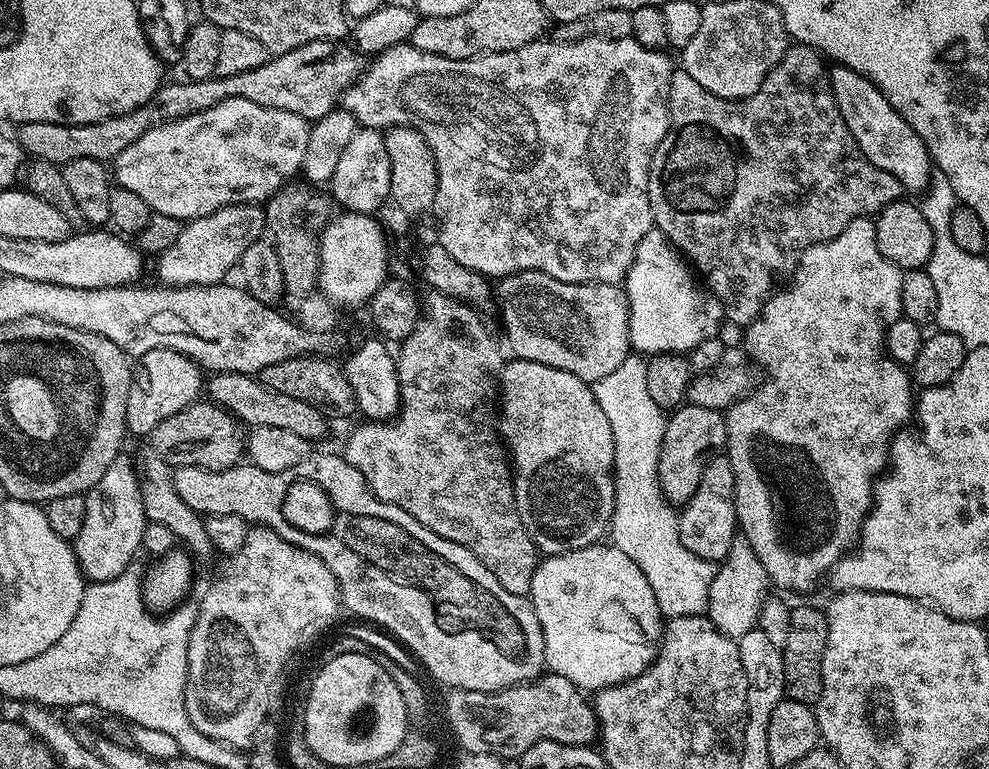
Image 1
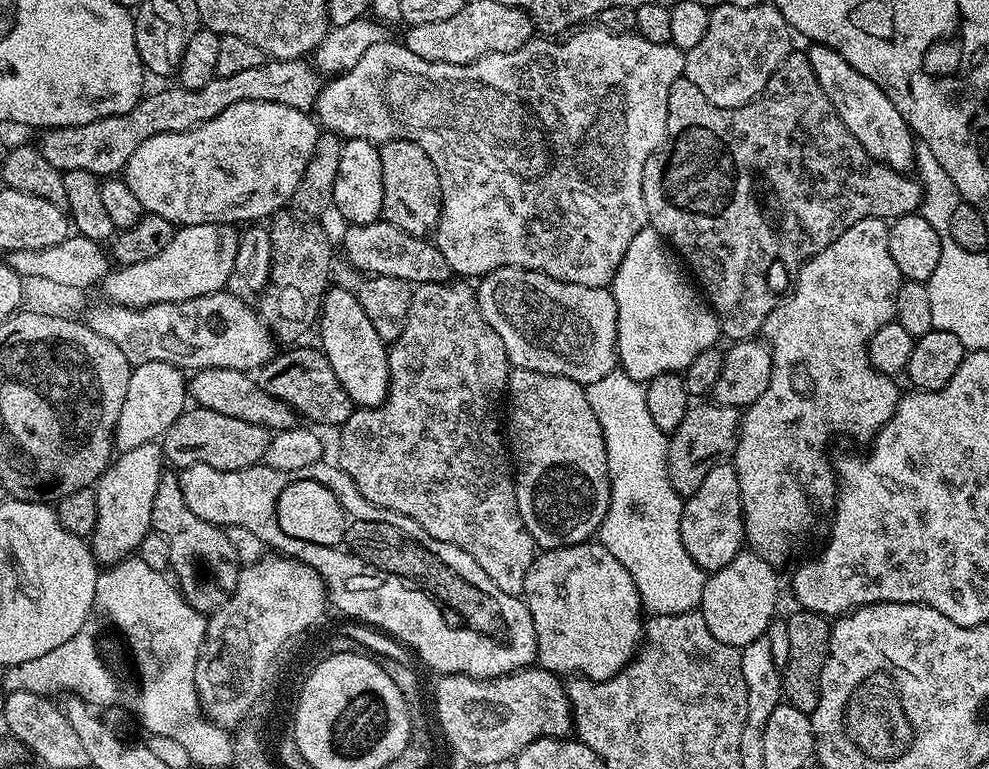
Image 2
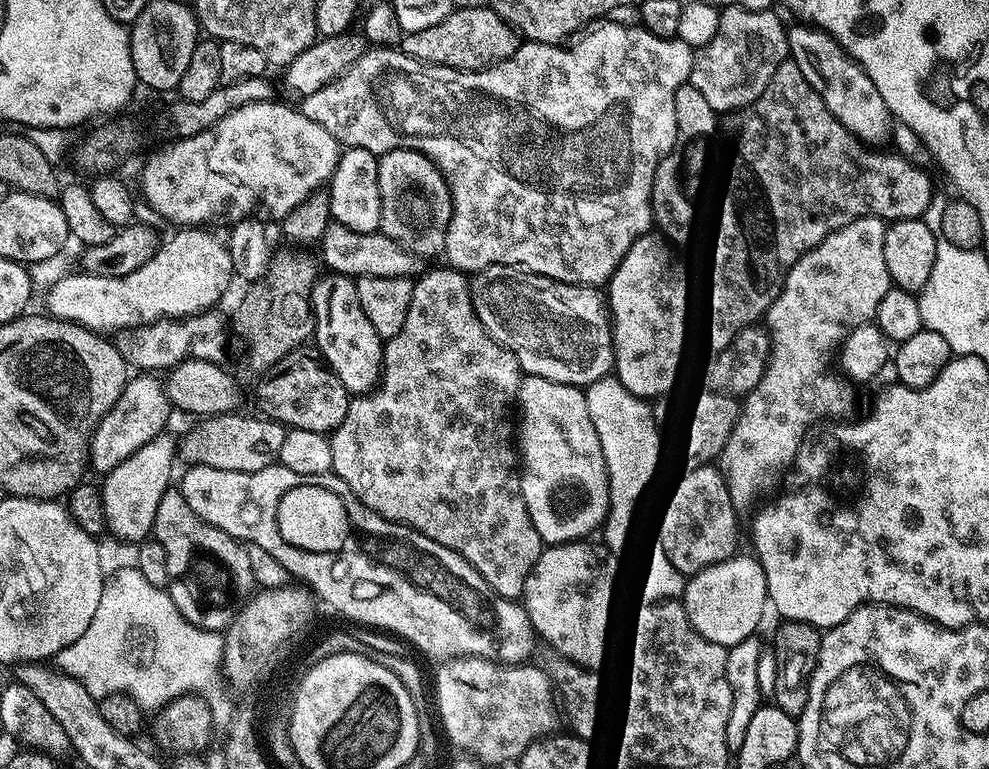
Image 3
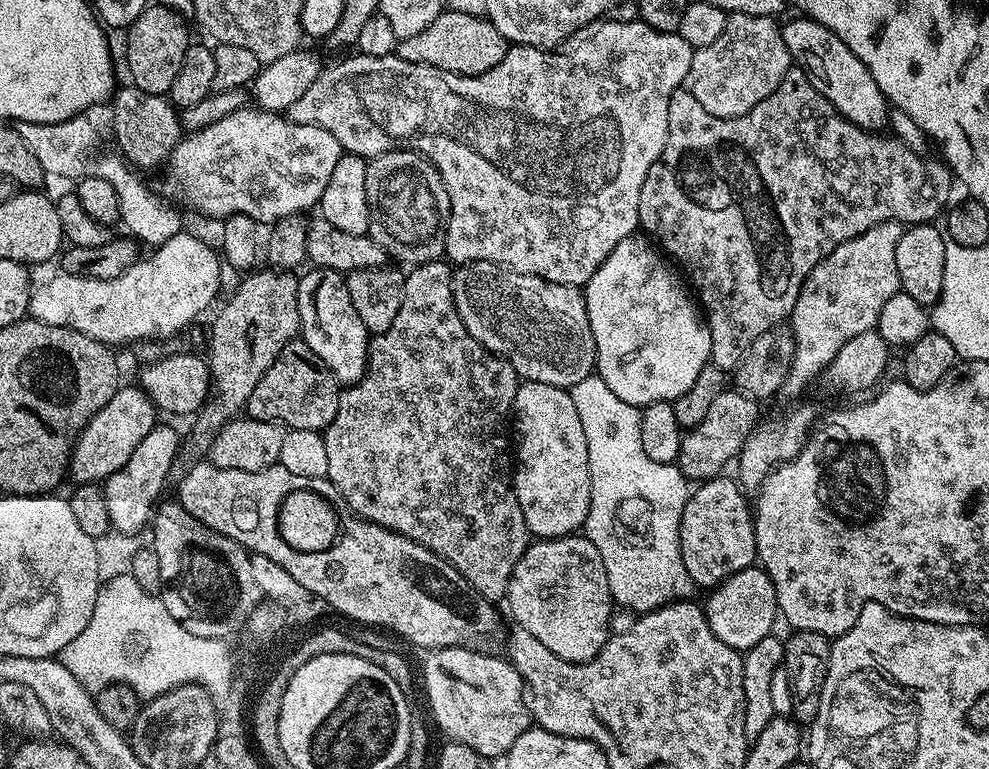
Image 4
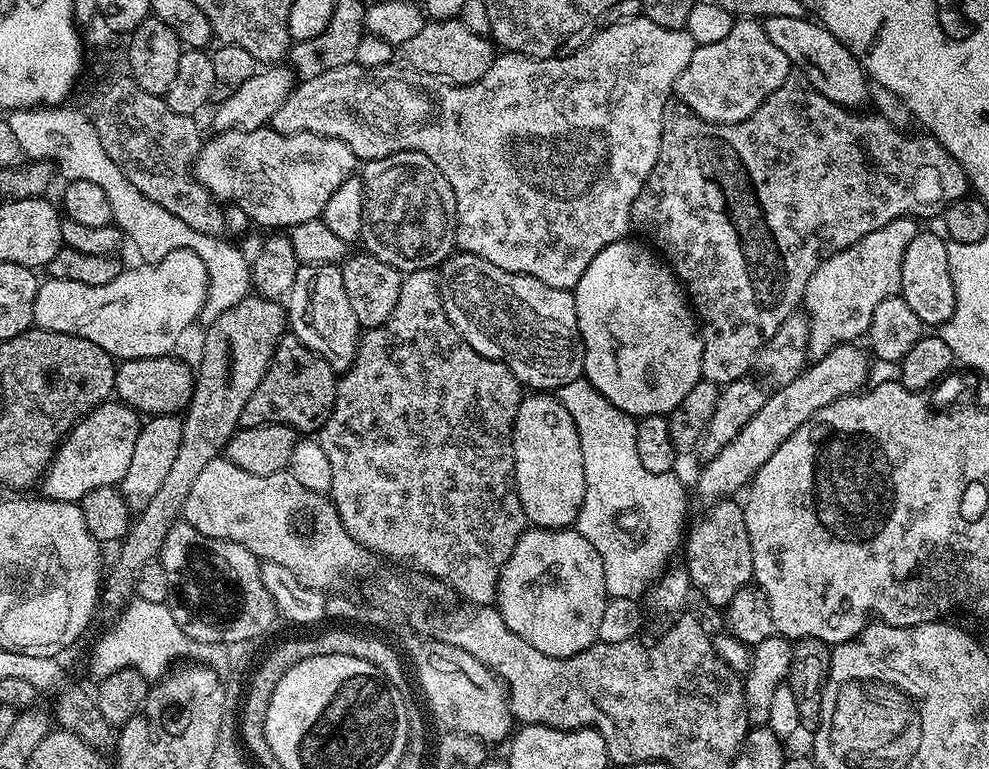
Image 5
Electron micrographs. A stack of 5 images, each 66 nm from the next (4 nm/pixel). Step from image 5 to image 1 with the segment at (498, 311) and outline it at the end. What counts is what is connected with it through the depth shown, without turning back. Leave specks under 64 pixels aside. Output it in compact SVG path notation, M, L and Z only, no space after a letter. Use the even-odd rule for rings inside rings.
M516 272L495 285L494 300L500 303L500 320L515 359L542 362L589 382L625 367L632 343L628 296L620 284L571 284L541 272Z

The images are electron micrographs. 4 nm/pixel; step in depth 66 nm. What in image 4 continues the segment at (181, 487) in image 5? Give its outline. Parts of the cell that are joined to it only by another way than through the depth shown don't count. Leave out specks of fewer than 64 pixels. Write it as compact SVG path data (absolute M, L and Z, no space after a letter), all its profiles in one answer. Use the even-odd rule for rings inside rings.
M284 270L267 271L260 272L257 276L252 276L254 274L245 275L240 289L229 298L228 305L217 314L216 321L212 324L212 337L208 340L206 359L208 368L212 372L214 395L198 413L200 421L197 422L196 428L200 432L215 434L219 432L223 424L227 424L229 420L233 419L239 413L236 411L239 408L241 411L247 405L254 386L258 386L262 374L266 374L266 370L275 362L278 354L282 354L286 345L301 335L300 303L302 300L298 295L297 277Z

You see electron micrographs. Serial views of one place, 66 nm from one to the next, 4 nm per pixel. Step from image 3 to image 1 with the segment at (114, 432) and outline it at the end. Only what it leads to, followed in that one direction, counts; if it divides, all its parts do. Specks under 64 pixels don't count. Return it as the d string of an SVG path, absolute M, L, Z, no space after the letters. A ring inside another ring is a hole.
M155 348L135 361L130 382L130 394L126 402L126 426L131 435L147 437L158 422L166 422L178 410L197 403L201 399L206 376L200 365L189 356L169 348Z

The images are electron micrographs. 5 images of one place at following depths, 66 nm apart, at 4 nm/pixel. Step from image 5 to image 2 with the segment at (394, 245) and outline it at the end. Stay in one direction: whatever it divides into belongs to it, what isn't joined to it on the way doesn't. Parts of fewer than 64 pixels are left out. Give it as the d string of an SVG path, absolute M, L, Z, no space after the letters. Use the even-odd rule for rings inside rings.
M391 140L379 145L382 158L383 219L411 236L427 237L435 233L440 222L440 179L434 162L409 140Z

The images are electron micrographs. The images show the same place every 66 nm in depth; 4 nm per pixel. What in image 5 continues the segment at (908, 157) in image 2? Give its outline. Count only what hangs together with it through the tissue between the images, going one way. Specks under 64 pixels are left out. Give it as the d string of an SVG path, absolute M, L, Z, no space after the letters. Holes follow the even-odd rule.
M804 16L798 18L766 18L762 23L766 30L766 38L770 38L770 42L774 42L774 46L778 46L778 50L782 50L782 54L786 54L786 58L791 60L793 65L826 98L830 98L836 104L841 104L843 108L853 110L859 109L863 105L860 103L865 103L868 100L870 81L863 66L856 61L854 54L850 54L848 47L842 42L838 42L838 38L834 38L834 34L830 34L830 30L826 30L823 24Z

